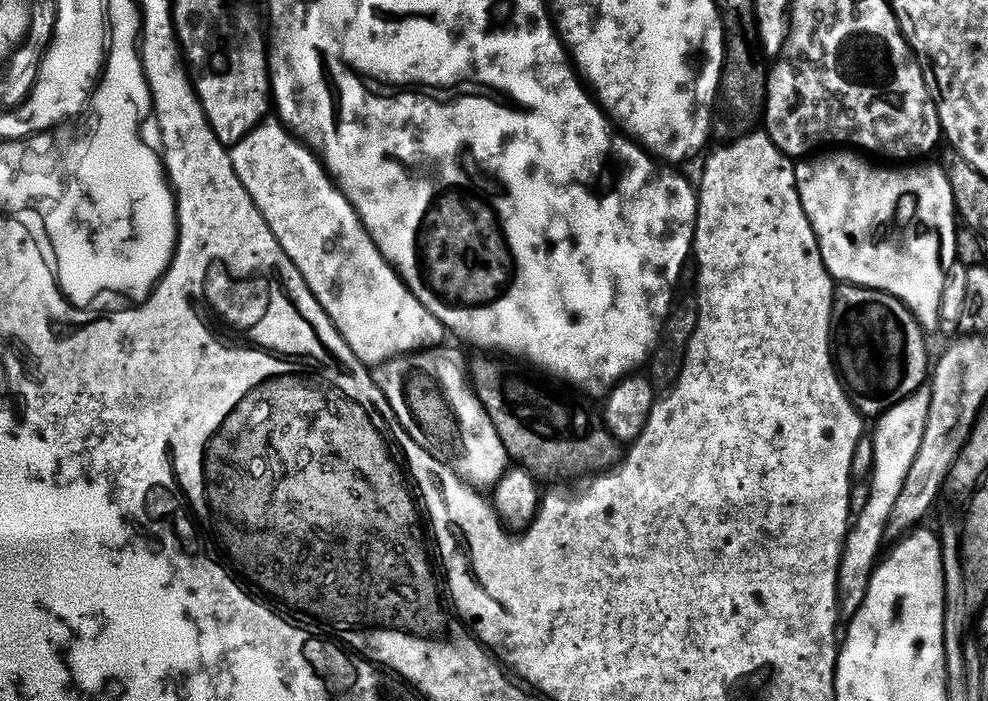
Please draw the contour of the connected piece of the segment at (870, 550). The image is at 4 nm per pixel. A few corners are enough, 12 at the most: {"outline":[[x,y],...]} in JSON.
{"outline":[[931,387],[875,421],[864,509],[849,527],[840,606],[866,602],[890,514],[922,450]]}

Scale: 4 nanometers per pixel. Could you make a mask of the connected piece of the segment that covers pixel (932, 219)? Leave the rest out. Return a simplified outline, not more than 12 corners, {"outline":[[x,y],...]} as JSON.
{"outline":[[804,158],[833,280],[898,298],[925,333],[958,213],[945,169]]}

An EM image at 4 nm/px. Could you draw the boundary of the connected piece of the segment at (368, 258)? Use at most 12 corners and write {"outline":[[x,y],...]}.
{"outline":[[231,145],[274,238],[365,366],[445,343],[319,155]]}

